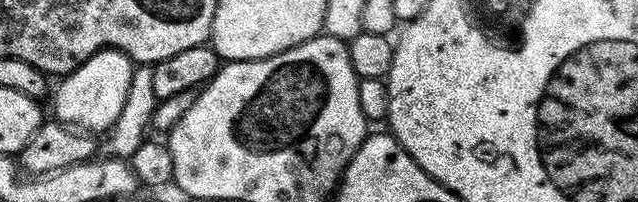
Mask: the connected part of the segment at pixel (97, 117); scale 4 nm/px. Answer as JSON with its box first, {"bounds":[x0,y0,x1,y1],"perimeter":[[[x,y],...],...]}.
{"bounds":[52,50,133,132],"perimeter":[[[99,50],[80,63],[77,70],[59,79],[60,87],[57,88],[56,99],[52,102],[56,109],[55,117],[85,132],[111,131],[112,125],[118,120],[118,112],[122,112],[122,104],[126,104],[126,92],[130,92],[133,69],[132,59],[120,50]]]}

